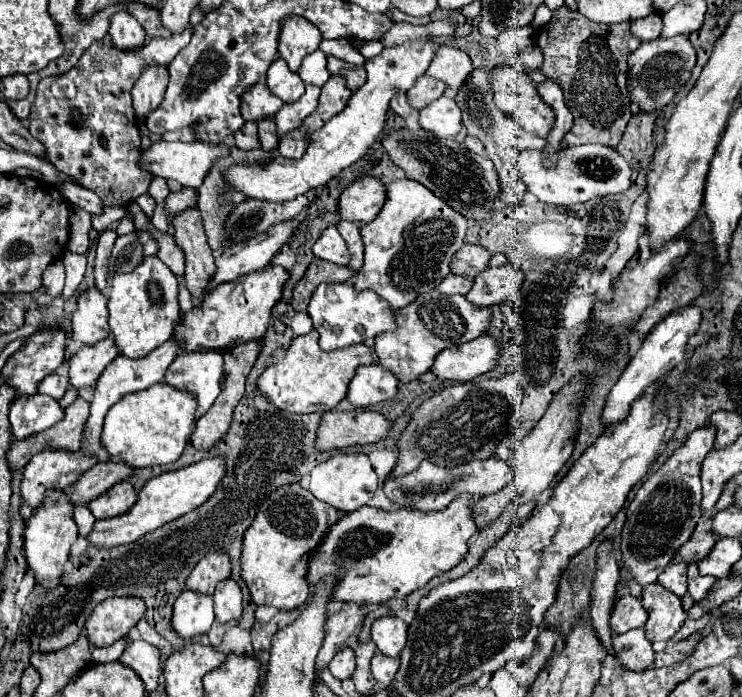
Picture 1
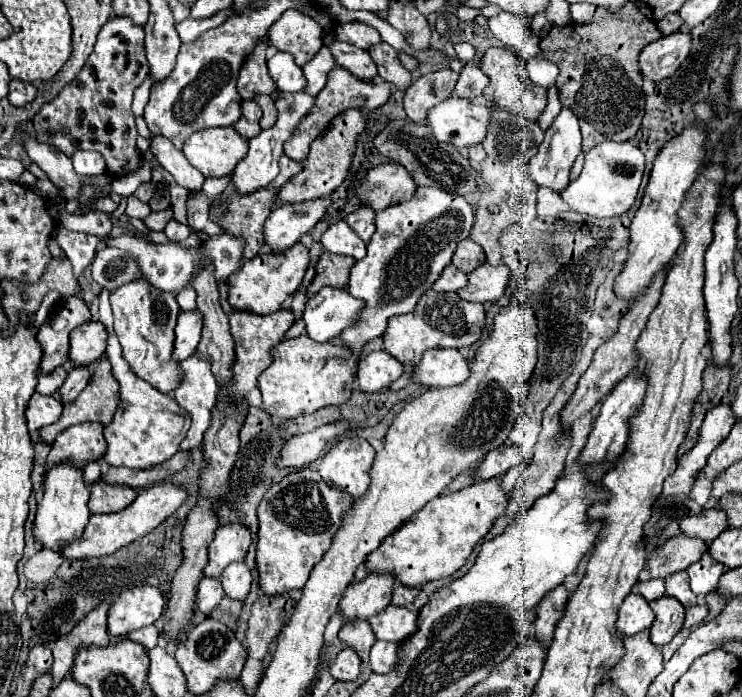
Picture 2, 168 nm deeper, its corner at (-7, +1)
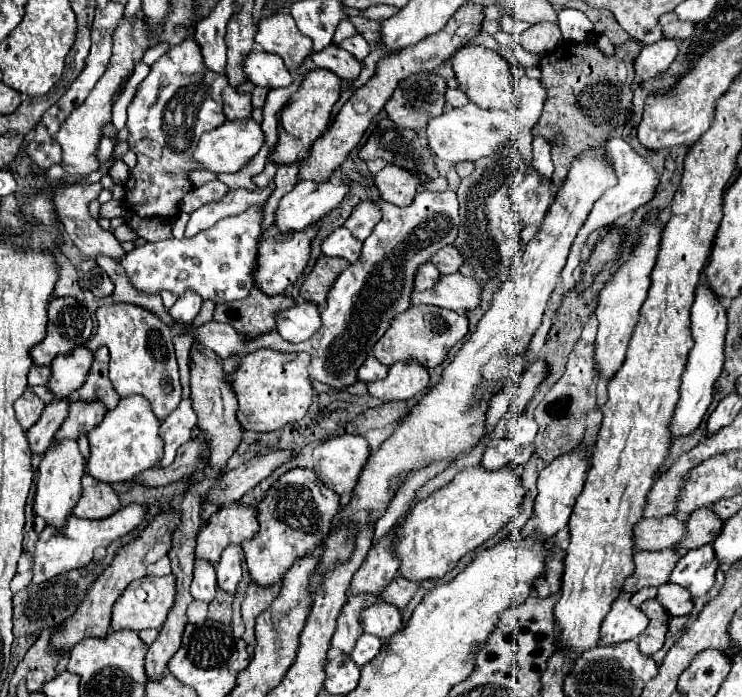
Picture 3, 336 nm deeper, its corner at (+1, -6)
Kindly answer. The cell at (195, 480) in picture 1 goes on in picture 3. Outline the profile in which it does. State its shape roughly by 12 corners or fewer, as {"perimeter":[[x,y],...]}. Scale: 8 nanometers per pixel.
{"perimeter":[[132,503],[106,519],[72,515],[44,527],[32,583],[86,567],[98,547],[132,533],[146,507]]}

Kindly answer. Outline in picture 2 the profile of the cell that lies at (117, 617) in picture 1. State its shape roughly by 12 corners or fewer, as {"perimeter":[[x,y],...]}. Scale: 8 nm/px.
{"perimeter":[[150,584],[122,592],[108,612],[108,632],[154,624],[166,596]]}

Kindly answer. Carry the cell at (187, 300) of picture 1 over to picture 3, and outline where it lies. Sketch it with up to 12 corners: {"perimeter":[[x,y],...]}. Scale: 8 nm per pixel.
{"perimeter":[[190,399],[162,421],[164,459],[174,461],[176,449],[192,439],[198,417]]}

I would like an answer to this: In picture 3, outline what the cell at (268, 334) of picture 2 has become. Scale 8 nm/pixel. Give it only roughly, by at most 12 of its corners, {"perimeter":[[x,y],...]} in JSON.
{"perimeter":[[252,289],[216,305],[214,321],[242,337],[276,331],[276,313],[294,307],[284,295]]}

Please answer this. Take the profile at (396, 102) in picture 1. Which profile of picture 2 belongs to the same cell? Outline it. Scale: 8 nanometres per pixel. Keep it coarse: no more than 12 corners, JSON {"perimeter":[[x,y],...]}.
{"perimeter":[[380,42],[370,46],[382,80],[408,88],[410,72],[398,52]]}

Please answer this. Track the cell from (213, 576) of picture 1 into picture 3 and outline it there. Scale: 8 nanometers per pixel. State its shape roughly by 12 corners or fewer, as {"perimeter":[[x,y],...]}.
{"perimeter":[[232,503],[198,535],[196,557],[216,565],[256,533],[256,509]]}

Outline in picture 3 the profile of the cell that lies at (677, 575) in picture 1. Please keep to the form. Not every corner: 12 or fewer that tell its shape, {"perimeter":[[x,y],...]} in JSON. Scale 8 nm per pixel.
{"perimeter":[[674,583],[658,587],[656,599],[676,615],[692,613],[692,595]]}

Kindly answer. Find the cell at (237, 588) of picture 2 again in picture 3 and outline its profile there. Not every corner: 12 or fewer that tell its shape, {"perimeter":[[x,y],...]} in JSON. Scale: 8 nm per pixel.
{"perimeter":[[226,547],[216,565],[218,587],[234,595],[242,579],[242,547]]}

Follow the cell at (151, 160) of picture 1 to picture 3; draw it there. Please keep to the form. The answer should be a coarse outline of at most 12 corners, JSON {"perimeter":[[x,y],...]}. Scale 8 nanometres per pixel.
{"perimeter":[[254,119],[200,137],[194,161],[216,175],[236,173],[260,151]]}

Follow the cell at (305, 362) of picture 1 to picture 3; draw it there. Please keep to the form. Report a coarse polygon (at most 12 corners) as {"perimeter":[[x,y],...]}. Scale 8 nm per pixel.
{"perimeter":[[258,349],[230,373],[238,421],[276,431],[316,395],[308,353]]}

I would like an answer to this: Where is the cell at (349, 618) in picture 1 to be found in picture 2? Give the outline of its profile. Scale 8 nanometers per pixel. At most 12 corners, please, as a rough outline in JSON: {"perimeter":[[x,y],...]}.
{"perimeter":[[370,574],[346,588],[344,622],[368,620],[392,600],[394,576]]}

